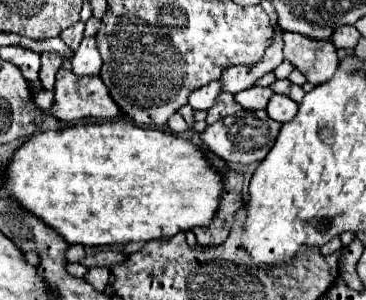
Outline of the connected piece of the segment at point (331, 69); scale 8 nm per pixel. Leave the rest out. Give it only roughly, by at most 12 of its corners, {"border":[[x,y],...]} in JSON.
{"border":[[285,32],[285,60],[317,86],[339,66],[333,42]]}

